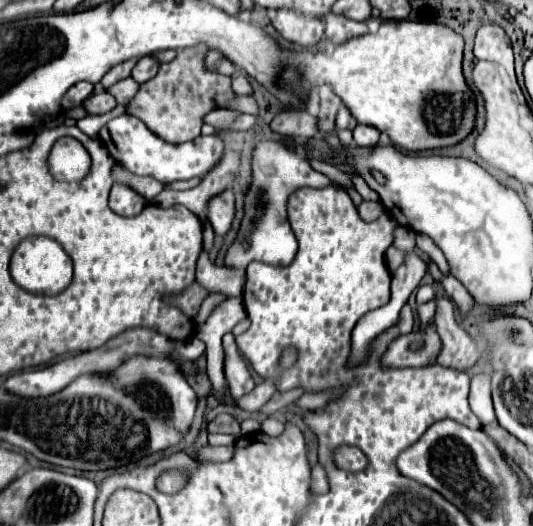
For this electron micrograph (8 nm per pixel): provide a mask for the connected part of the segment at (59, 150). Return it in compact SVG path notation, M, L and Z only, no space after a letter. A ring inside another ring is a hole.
M63 137L54 144L48 162L54 178L64 182L82 180L91 166L88 152L80 142L71 137Z

